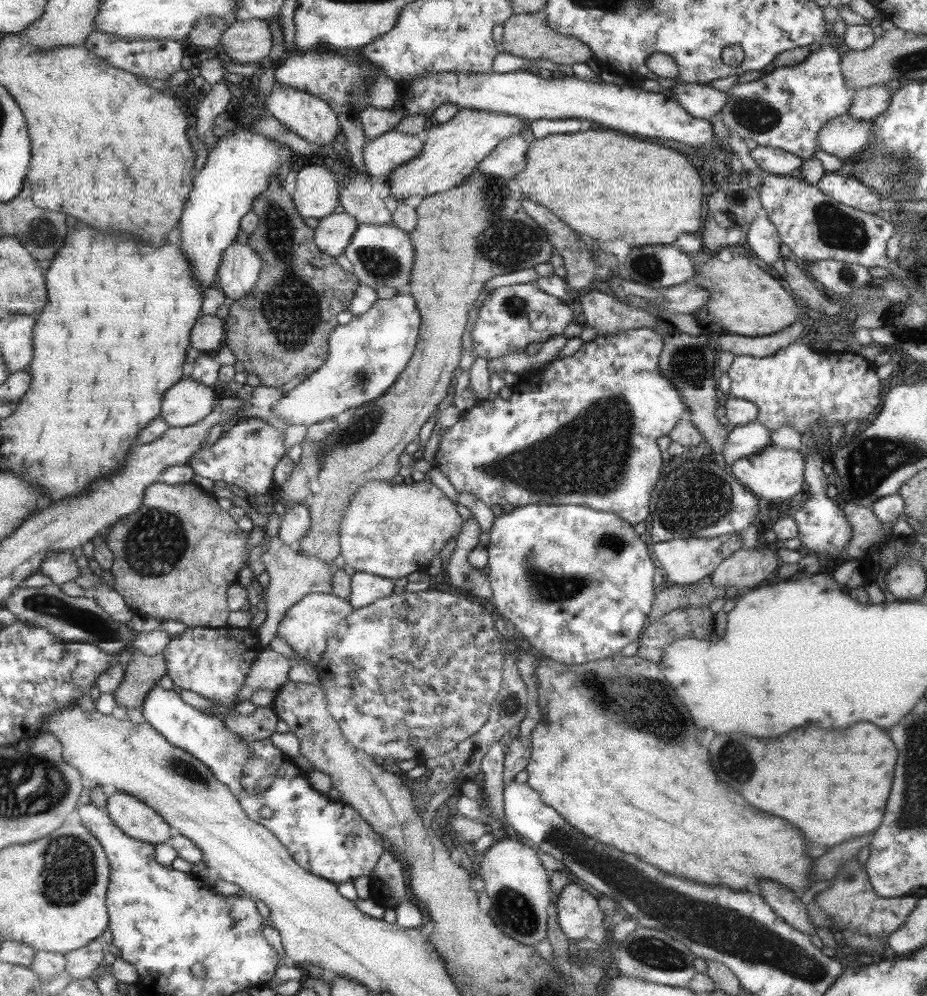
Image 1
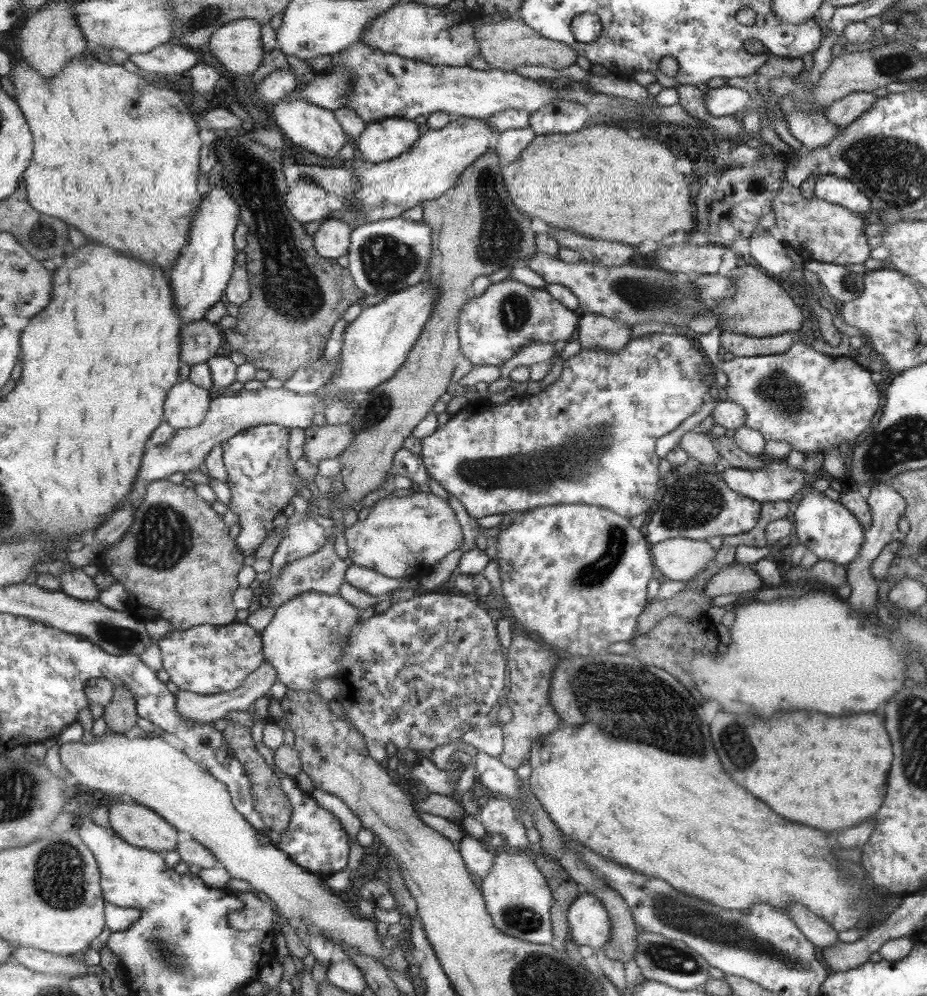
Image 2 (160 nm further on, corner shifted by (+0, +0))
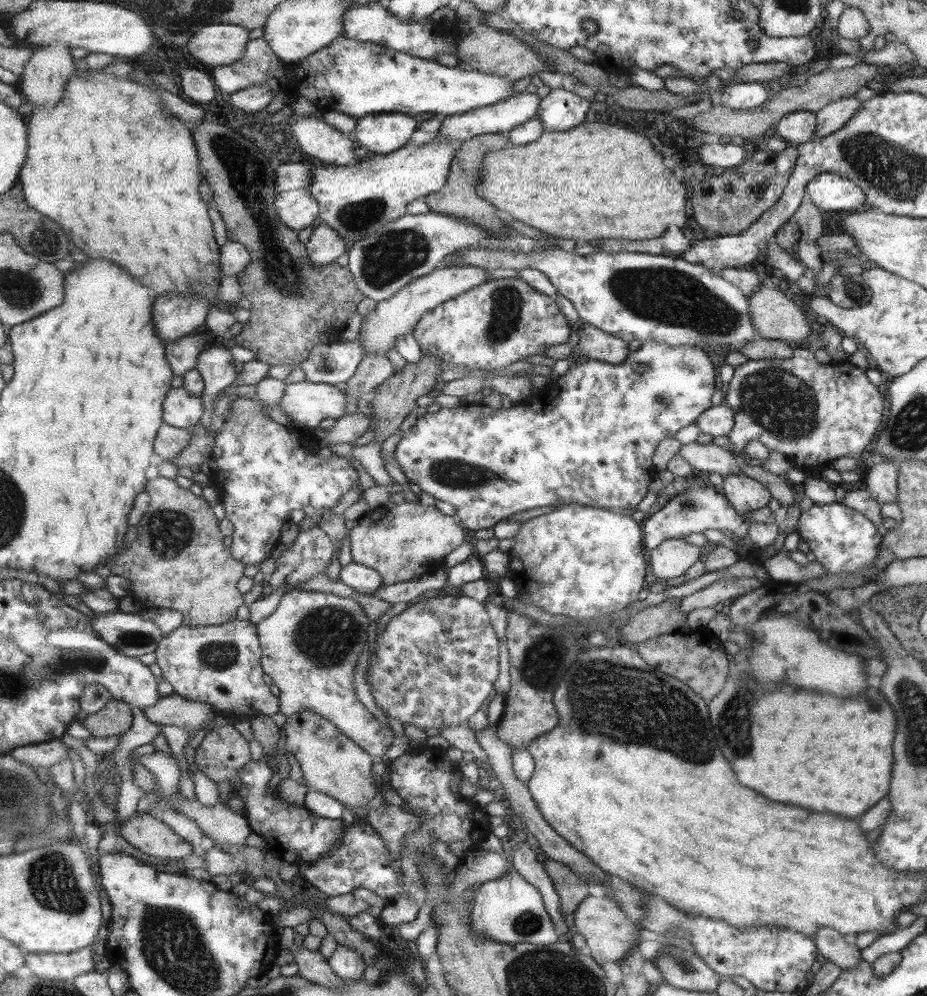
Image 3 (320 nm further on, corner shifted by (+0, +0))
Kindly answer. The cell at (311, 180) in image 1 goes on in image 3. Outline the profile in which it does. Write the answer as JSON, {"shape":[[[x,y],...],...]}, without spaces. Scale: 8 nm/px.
{"shape":[[[294,189],[277,194],[275,206],[281,220],[293,230],[314,228],[319,222],[319,201],[309,190]]]}

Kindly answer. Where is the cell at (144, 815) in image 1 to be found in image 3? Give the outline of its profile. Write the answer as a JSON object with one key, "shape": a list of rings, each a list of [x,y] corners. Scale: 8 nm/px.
{"shape":[[[149,812],[121,821],[121,835],[147,855],[161,859],[194,860],[194,846]]]}

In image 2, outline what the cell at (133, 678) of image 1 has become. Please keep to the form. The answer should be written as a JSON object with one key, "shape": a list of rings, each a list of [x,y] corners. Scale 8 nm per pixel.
{"shape":[[[116,688],[113,700],[104,707],[103,717],[108,730],[119,734],[134,734],[140,719],[137,705],[136,698],[128,688]]]}

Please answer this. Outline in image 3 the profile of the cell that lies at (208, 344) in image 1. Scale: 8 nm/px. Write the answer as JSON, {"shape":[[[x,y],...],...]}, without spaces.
{"shape":[[[200,330],[179,340],[170,340],[166,345],[166,358],[170,362],[175,376],[184,377],[198,365],[199,354],[209,347],[213,335]]]}

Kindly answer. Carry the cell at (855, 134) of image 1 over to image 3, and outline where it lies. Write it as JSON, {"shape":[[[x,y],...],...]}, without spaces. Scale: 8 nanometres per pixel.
{"shape":[[[795,111],[780,119],[771,134],[796,146],[811,140],[815,126],[817,120],[814,113]]]}

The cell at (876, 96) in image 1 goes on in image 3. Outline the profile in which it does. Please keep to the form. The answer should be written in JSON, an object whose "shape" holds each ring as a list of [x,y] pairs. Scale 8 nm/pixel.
{"shape":[[[853,95],[830,102],[825,107],[820,108],[815,113],[817,126],[814,128],[812,138],[827,136],[838,131],[850,120],[860,104],[861,102]]]}

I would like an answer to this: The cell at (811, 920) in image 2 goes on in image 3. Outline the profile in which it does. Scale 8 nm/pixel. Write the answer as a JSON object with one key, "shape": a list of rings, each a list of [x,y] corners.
{"shape":[[[822,927],[812,938],[822,959],[836,964],[841,971],[852,970],[862,961],[860,950],[854,944],[847,944],[843,935],[828,927]]]}

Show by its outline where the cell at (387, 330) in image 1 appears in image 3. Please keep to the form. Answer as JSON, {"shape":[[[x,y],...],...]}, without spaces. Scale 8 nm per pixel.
{"shape":[[[460,265],[434,268],[433,271],[429,271],[426,275],[413,279],[389,300],[379,302],[375,309],[363,321],[361,332],[355,342],[364,344],[365,355],[369,353],[387,354],[391,348],[395,348],[393,345],[395,338],[413,331],[415,323],[426,312],[437,307],[439,303],[454,299],[457,295],[461,295],[462,292],[469,291],[470,288],[479,286],[487,280],[488,277],[485,269],[476,266]]]}

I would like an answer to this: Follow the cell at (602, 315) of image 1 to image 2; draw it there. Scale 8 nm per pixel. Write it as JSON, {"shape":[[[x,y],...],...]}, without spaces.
{"shape":[[[592,312],[579,313],[575,335],[581,350],[604,350],[607,354],[619,352],[631,339],[626,324]]]}

